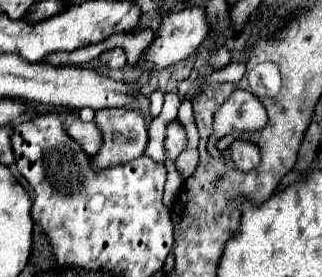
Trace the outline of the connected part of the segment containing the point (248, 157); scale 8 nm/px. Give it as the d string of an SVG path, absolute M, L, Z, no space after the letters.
M233 142L231 144L231 148L227 150L229 152L229 156L231 156L231 160L235 160L235 166L237 166L237 170L253 170L257 164L259 164L259 150L257 150L257 146L255 144L251 144L251 142Z

